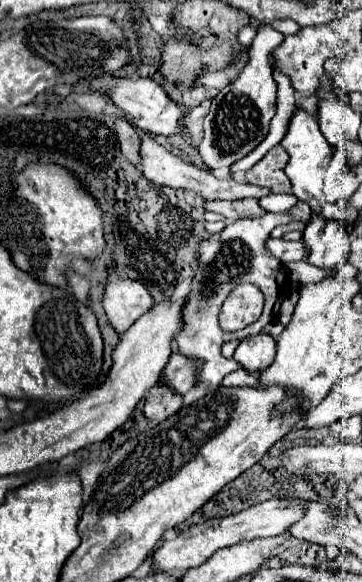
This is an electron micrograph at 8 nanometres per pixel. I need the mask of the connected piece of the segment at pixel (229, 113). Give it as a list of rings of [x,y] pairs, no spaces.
[[[270,25],[260,27],[250,47],[250,59],[244,71],[234,79],[232,85],[222,89],[212,99],[210,113],[204,119],[204,139],[198,145],[198,151],[208,169],[230,167],[264,141],[270,119],[276,113],[276,81],[272,77],[272,65],[268,55],[282,43],[282,39],[284,35],[272,29]]]

